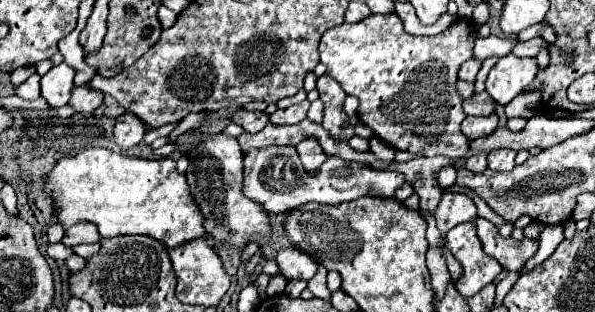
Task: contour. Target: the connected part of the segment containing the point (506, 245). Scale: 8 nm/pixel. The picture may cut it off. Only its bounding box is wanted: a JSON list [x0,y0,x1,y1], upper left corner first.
[477,219,539,271]

